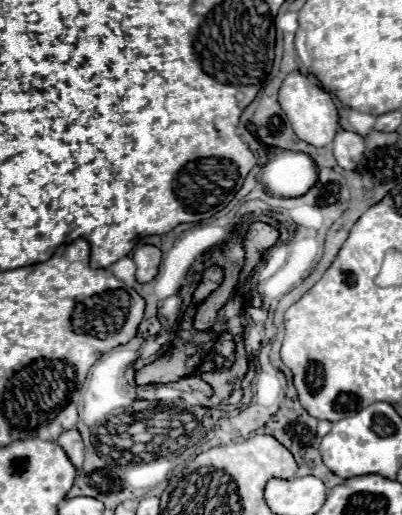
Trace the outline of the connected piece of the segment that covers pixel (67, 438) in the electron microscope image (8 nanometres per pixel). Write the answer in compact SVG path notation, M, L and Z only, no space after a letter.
M68 430L58 438L58 444L64 448L66 456L70 458L70 462L74 464L74 468L80 472L82 470L82 462L84 462L84 444L82 438L78 434L78 430Z

